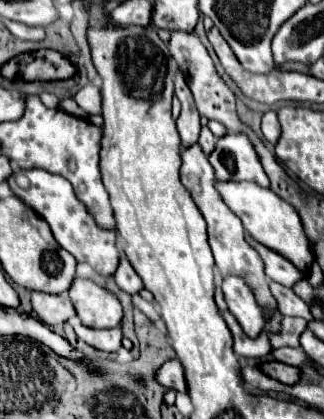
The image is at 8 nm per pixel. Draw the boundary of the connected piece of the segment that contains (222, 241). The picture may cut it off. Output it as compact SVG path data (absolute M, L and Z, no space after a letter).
M195 143L191 147L183 147L181 159L183 159L181 181L183 181L185 189L191 193L193 203L199 207L201 215L207 221L209 245L211 245L211 251L213 251L213 257L215 257L217 271L221 273L221 277L227 277L227 275L239 275L239 277L243 277L243 281L255 293L259 307L267 313L267 327L269 327L269 331L279 331L279 323L281 323L283 315L279 315L279 309L275 305L275 297L271 297L271 289L269 289L269 283L267 283L263 261L259 259L259 253L245 241L245 229L239 223L239 217L231 213L231 209L223 203L221 195L215 191L215 187L213 187L215 173L213 173L213 167L207 161L207 155L199 147L199 143Z

